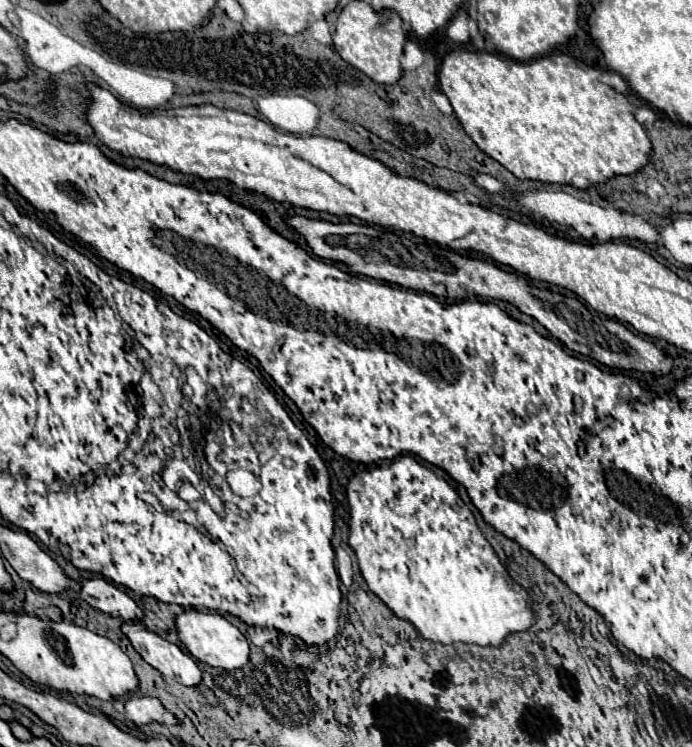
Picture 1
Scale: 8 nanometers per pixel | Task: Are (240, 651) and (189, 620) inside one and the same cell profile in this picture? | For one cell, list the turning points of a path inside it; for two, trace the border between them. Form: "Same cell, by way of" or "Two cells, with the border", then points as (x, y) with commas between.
Same cell, by way of (217, 645)

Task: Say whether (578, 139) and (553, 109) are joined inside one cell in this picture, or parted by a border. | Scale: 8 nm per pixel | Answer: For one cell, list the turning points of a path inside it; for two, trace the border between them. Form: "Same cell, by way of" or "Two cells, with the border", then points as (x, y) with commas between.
Same cell, by way of (568, 137)

